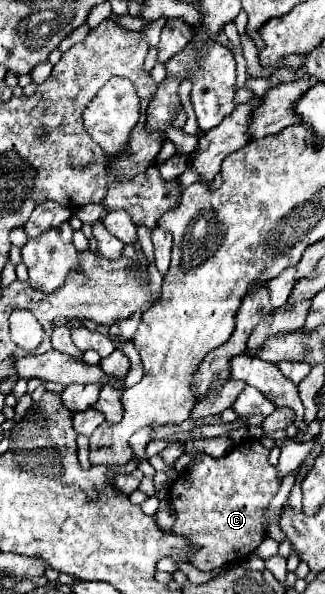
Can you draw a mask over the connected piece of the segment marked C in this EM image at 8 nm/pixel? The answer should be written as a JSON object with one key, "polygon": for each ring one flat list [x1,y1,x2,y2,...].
{"polygon":[[244,440,222,458,212,458,212,456,198,458,192,464,192,468,182,472,170,486,170,502,176,512,176,524,172,532,176,536,184,536,190,544,194,544,192,566,196,566,198,570,210,572,214,568,226,566,236,560,241,563,244,556,252,554,264,540,266,530,262,524,262,514,264,514,262,510,268,506,270,498,280,488,278,470,268,462,268,452,270,450,264,448,258,440]]}

